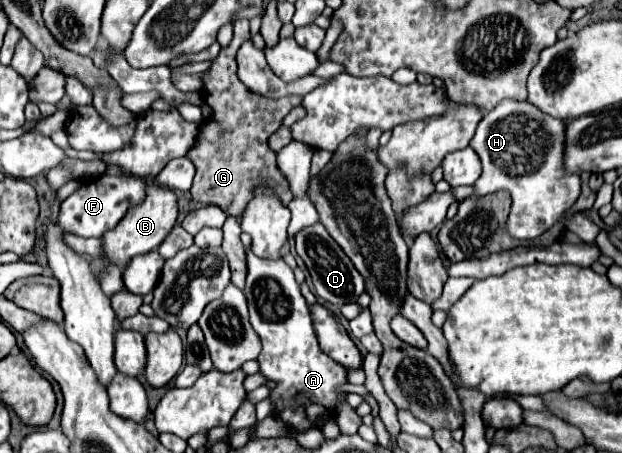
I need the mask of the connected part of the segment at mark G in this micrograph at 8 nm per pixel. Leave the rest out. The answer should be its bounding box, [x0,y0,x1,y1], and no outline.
[187,19,303,217]

